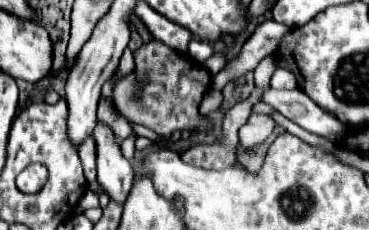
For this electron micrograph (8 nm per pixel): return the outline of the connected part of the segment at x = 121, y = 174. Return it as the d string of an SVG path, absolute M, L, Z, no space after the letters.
M96 123L92 131L96 141L96 163L98 163L98 183L110 195L110 199L124 203L132 183L134 173L130 161L120 153L120 141L106 123Z

